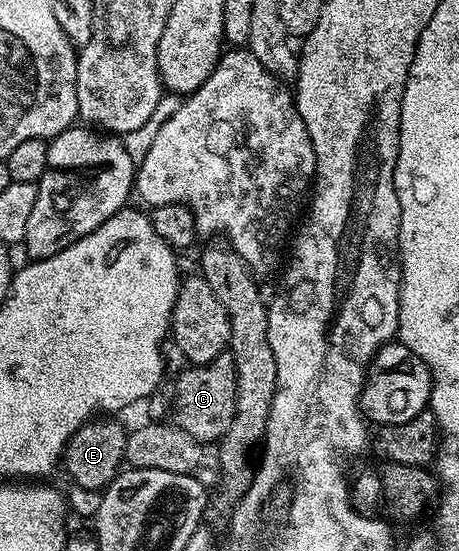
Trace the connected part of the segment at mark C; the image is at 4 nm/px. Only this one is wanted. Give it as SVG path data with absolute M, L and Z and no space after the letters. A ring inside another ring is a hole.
M227 353L205 365L187 366L177 379L178 387L173 388L173 426L205 443L222 440L228 433L232 425L232 417L236 413L238 378L234 368L234 356Z

